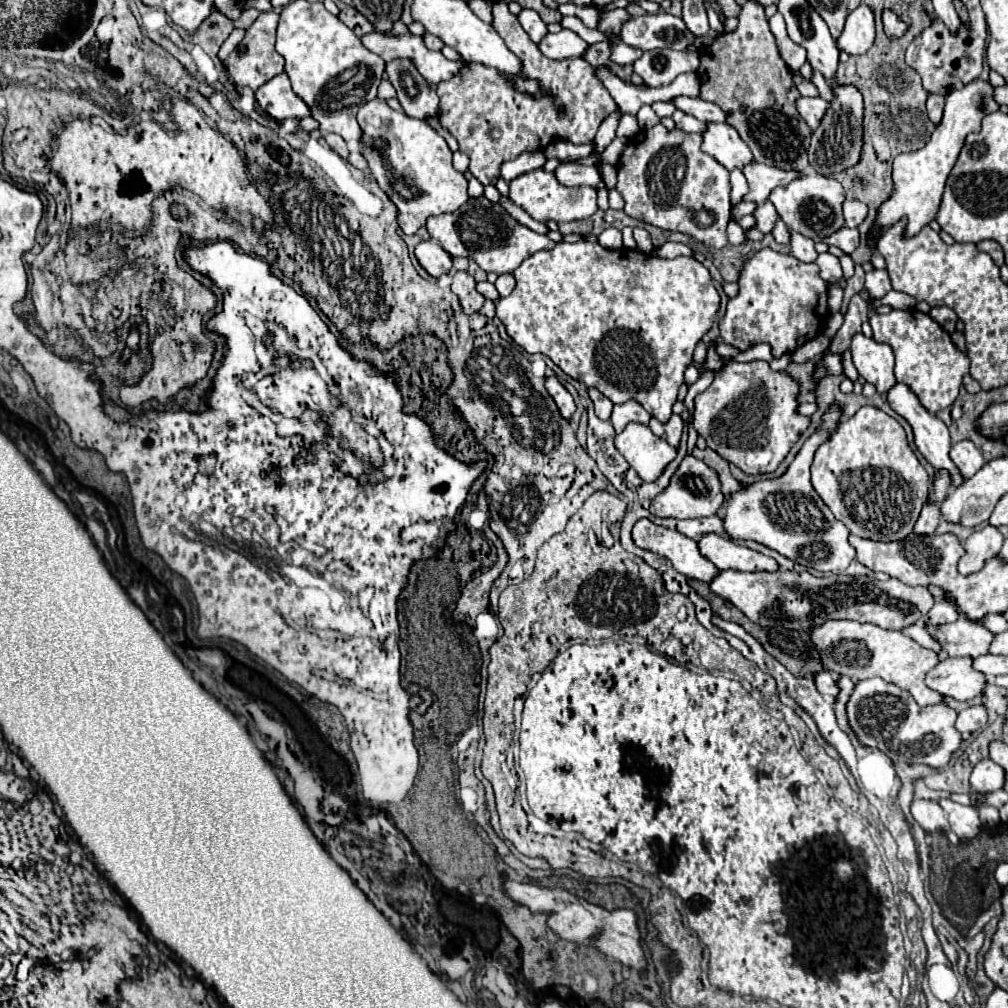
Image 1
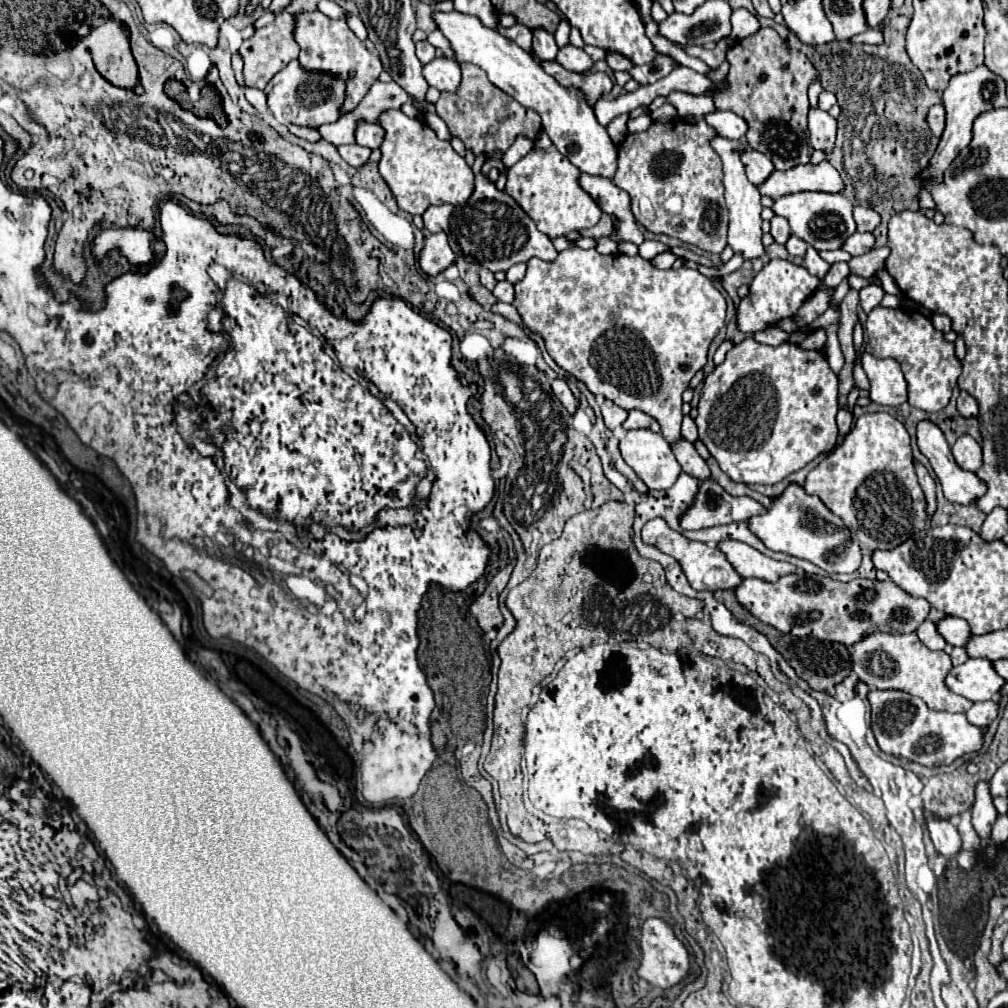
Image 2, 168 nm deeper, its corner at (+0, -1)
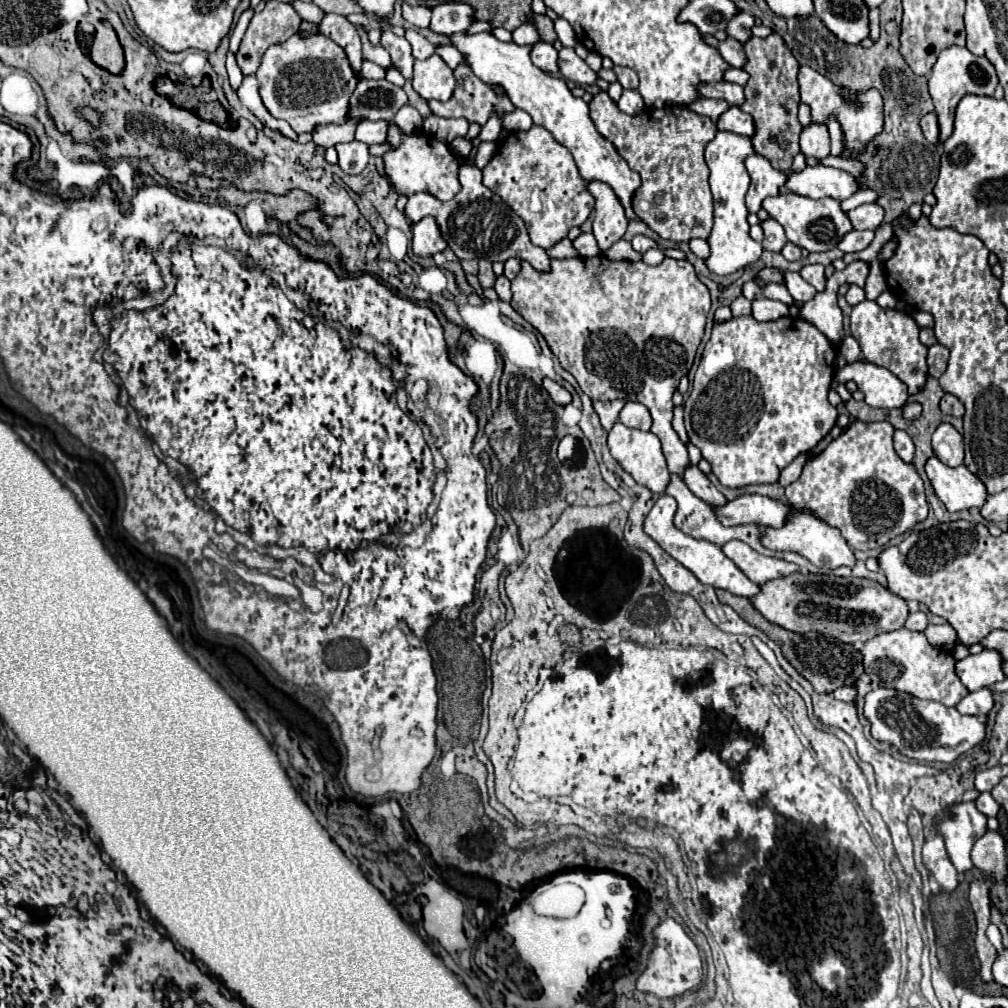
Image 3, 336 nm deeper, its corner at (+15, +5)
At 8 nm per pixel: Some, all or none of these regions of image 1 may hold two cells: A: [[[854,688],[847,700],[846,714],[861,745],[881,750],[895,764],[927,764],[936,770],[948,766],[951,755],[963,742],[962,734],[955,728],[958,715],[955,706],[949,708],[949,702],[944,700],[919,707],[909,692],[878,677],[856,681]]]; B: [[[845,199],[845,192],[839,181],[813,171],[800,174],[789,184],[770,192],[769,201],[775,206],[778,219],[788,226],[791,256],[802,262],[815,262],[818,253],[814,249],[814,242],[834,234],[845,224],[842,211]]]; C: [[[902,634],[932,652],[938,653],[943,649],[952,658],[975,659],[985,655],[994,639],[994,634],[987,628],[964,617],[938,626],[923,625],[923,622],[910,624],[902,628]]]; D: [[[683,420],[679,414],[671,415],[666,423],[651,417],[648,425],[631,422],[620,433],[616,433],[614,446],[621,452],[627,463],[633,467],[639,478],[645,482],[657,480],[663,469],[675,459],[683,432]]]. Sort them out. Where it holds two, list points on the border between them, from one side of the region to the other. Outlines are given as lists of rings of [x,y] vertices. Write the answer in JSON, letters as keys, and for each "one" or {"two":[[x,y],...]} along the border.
{"A":"one","B":{"two":[[788,229],[798,231],[814,241]]},"C":{"two":[[924,625],[926,631],[942,648]]},"D":{"two":[[648,424],[648,427],[654,433],[660,438],[665,439],[676,449]]}}

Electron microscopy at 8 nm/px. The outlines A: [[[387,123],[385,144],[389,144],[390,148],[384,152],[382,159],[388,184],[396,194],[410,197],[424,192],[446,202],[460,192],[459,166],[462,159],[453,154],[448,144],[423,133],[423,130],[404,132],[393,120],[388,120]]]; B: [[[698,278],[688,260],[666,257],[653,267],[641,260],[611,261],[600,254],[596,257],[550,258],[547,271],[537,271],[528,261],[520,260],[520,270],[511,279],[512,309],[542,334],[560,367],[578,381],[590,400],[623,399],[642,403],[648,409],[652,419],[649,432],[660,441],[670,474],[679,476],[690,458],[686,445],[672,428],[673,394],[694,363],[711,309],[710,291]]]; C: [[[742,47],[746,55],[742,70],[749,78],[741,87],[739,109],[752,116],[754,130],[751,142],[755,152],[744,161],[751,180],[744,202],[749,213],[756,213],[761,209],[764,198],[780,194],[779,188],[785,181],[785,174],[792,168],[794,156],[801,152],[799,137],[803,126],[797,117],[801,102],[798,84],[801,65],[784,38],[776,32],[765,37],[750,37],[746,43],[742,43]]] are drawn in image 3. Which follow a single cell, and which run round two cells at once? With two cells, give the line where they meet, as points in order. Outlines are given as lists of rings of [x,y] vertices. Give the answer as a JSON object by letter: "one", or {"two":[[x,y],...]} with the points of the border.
{"A":"one","B":"one","C":{"two":[[755,154],[761,154],[776,169],[785,173]]}}

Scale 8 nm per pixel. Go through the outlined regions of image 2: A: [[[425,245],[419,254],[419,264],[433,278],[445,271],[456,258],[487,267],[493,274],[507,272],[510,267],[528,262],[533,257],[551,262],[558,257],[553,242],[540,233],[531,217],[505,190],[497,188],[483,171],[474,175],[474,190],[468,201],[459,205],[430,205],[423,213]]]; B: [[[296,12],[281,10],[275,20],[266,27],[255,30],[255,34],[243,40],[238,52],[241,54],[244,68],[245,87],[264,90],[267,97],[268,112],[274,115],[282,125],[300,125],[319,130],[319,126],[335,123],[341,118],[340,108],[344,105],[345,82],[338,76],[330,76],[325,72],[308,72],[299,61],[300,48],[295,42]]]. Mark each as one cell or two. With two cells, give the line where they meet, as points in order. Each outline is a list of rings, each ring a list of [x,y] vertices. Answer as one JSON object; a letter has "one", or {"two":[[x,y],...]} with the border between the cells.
{"A":{"two":[[425,231],[443,231],[456,257]]},"B":{"two":[[298,58],[289,60],[266,83],[264,89]]}}

